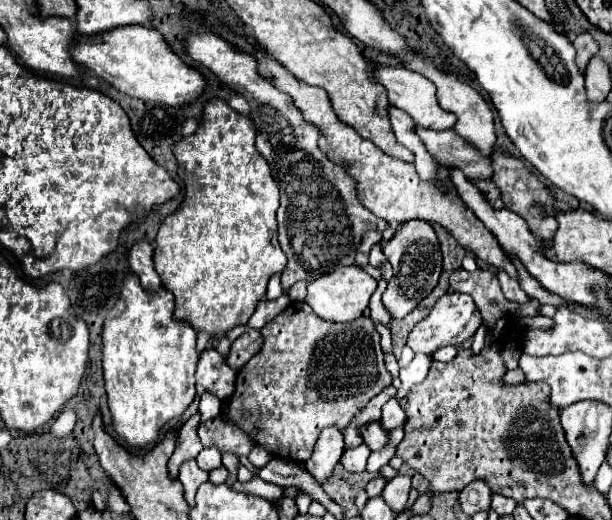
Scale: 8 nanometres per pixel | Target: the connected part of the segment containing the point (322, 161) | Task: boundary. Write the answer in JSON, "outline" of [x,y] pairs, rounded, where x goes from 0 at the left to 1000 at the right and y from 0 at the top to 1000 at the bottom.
{"outline":[[[309,63],[302,71],[302,98],[315,117],[338,129],[361,160],[368,160],[371,167],[377,167],[381,175],[397,183],[410,206],[410,229],[413,229],[417,252],[420,252],[420,287],[436,306],[436,313],[443,321],[443,337],[459,367],[459,394],[453,402],[456,471],[472,502],[469,517],[462,517],[462,525],[459,525],[462,556],[472,560],[472,552],[492,537],[511,540],[531,525],[541,525],[551,506],[577,510],[580,483],[590,467],[590,452],[606,440],[626,444],[632,433],[619,417],[613,417],[600,398],[590,394],[590,387],[583,383],[580,348],[574,344],[567,325],[560,317],[541,313],[534,306],[534,298],[518,283],[518,267],[525,263],[518,256],[518,248],[511,240],[498,237],[495,221],[479,202],[479,190],[469,179],[459,179],[456,171],[449,171],[446,160],[440,160],[436,152],[430,152],[420,140],[420,117],[410,106],[384,98],[381,87],[371,83],[368,75],[361,75],[348,63]]]}

